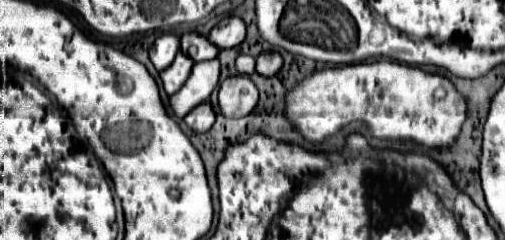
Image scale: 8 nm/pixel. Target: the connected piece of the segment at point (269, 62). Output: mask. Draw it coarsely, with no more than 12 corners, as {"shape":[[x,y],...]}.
{"shape":[[277,51],[257,57],[257,73],[271,77],[283,67]]}

